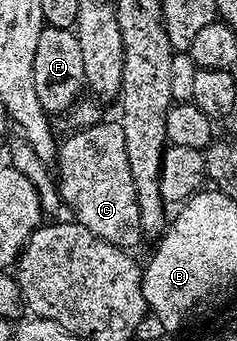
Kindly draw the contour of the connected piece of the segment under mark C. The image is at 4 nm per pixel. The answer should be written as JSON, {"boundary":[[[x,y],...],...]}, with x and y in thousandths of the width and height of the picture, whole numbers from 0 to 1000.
{"boundary":[[[498,352],[435,355],[422,367],[384,367],[338,390],[316,390],[283,416],[245,428],[241,487],[245,569],[270,604],[304,613],[312,645],[350,660],[392,689],[477,713],[494,724],[553,736],[595,707],[586,610],[578,572],[561,548],[561,501],[544,490],[544,455],[527,455],[527,384]]]}

